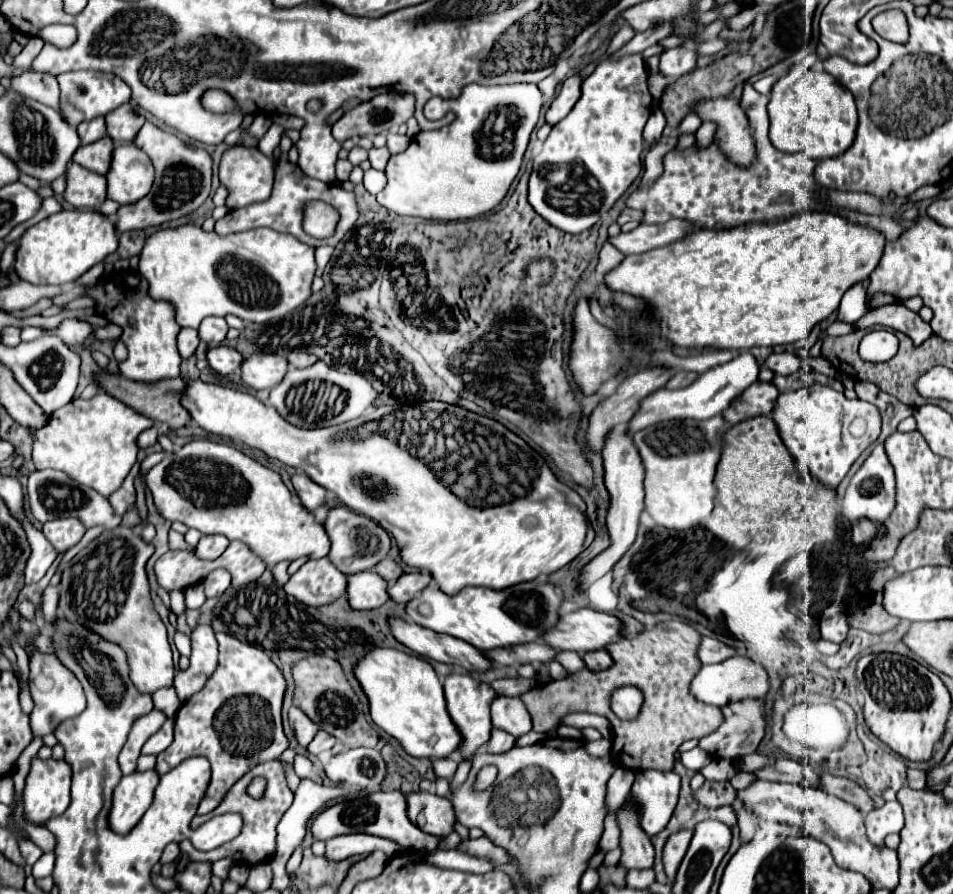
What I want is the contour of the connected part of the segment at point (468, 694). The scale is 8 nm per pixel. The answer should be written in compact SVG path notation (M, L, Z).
M452 673L444 681L444 697L446 697L446 711L456 725L458 733L462 735L462 747L458 747L458 753L454 757L458 759L472 759L474 753L490 741L492 721L490 721L490 703L494 701L496 693L490 685L470 677L468 673Z

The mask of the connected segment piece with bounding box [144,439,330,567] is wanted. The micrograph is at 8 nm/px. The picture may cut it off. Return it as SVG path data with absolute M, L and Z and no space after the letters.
M208 439L190 441L178 453L168 453L152 467L144 483L166 521L182 521L204 535L220 533L230 541L238 539L268 567L284 559L294 561L302 555L322 559L330 551L324 527L314 521L312 513L292 501L280 475L230 445Z

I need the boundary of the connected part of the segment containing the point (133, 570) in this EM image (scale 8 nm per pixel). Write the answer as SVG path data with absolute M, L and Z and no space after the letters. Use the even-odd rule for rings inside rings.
M128 527L104 531L64 567L58 603L58 613L62 617L88 627L126 649L130 677L136 689L148 695L162 687L172 687L174 677L166 627L154 611L144 571L144 565L152 553L154 547L144 543L140 535Z

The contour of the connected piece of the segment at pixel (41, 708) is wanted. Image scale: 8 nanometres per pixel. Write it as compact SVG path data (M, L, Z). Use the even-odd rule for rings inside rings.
M34 651L34 655L30 657L30 693L34 699L34 711L30 715L30 727L34 737L54 733L60 723L80 715L86 709L82 685L78 683L74 673L56 659L56 655L44 655Z

